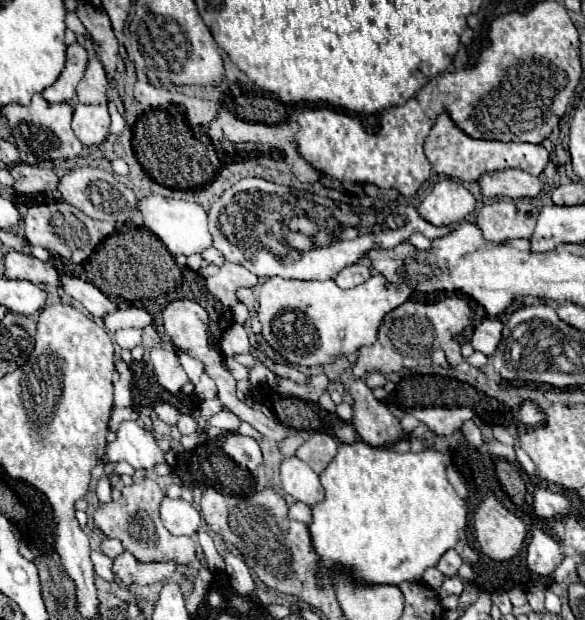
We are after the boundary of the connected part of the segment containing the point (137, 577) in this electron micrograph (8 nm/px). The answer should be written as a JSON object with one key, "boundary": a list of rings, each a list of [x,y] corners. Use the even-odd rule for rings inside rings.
{"boundary":[[[122,553],[120,557],[114,559],[114,575],[124,583],[124,585],[152,585],[160,583],[172,577],[176,571],[176,563],[142,563],[134,559],[130,553]]]}

